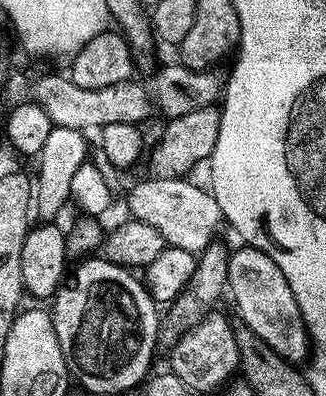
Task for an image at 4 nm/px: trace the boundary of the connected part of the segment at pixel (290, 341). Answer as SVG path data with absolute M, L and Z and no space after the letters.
M243 245L230 255L228 278L228 290L234 298L239 321L283 359L294 364L303 363L310 354L309 334L291 285L276 262L254 246Z

